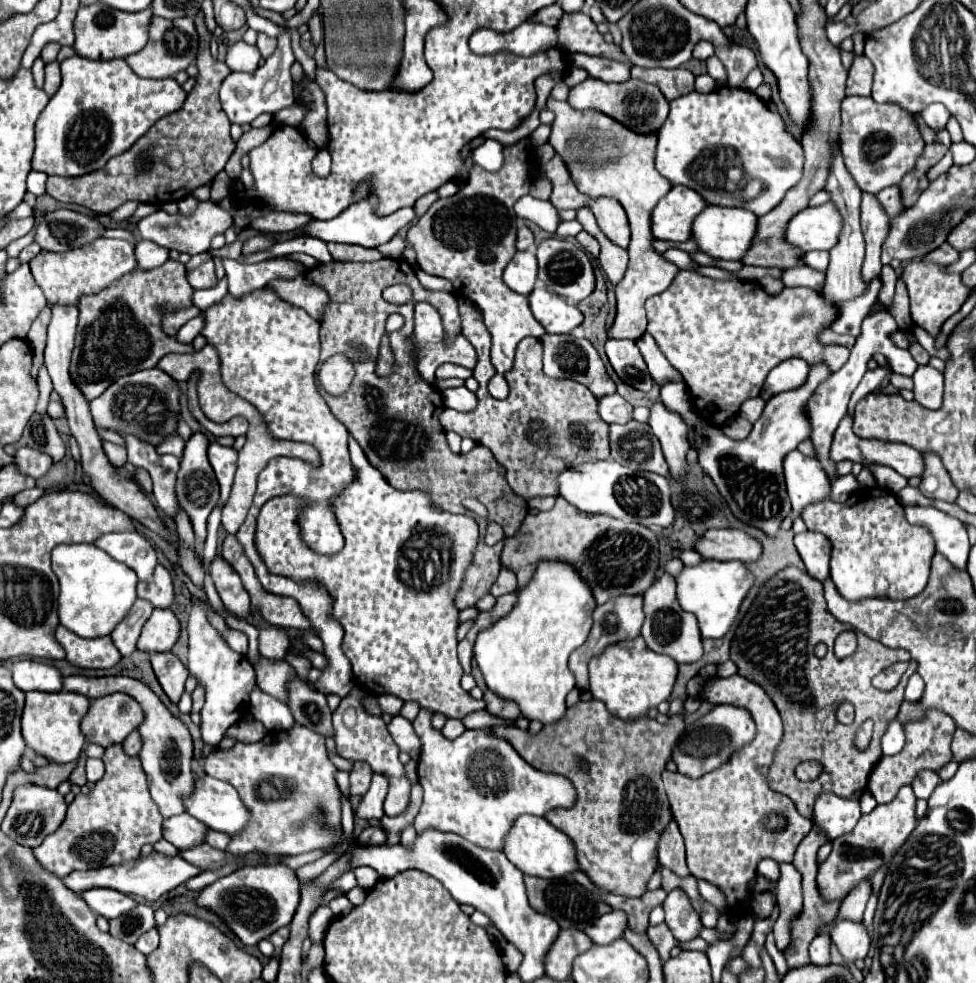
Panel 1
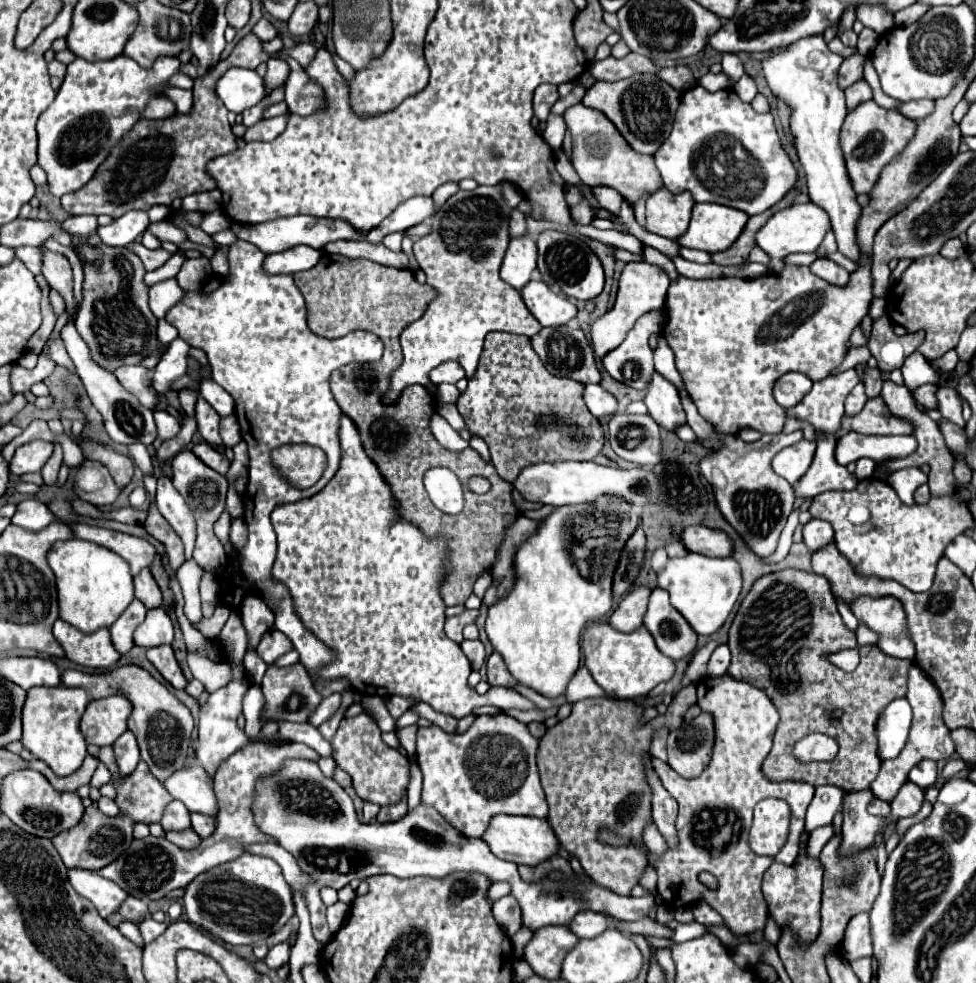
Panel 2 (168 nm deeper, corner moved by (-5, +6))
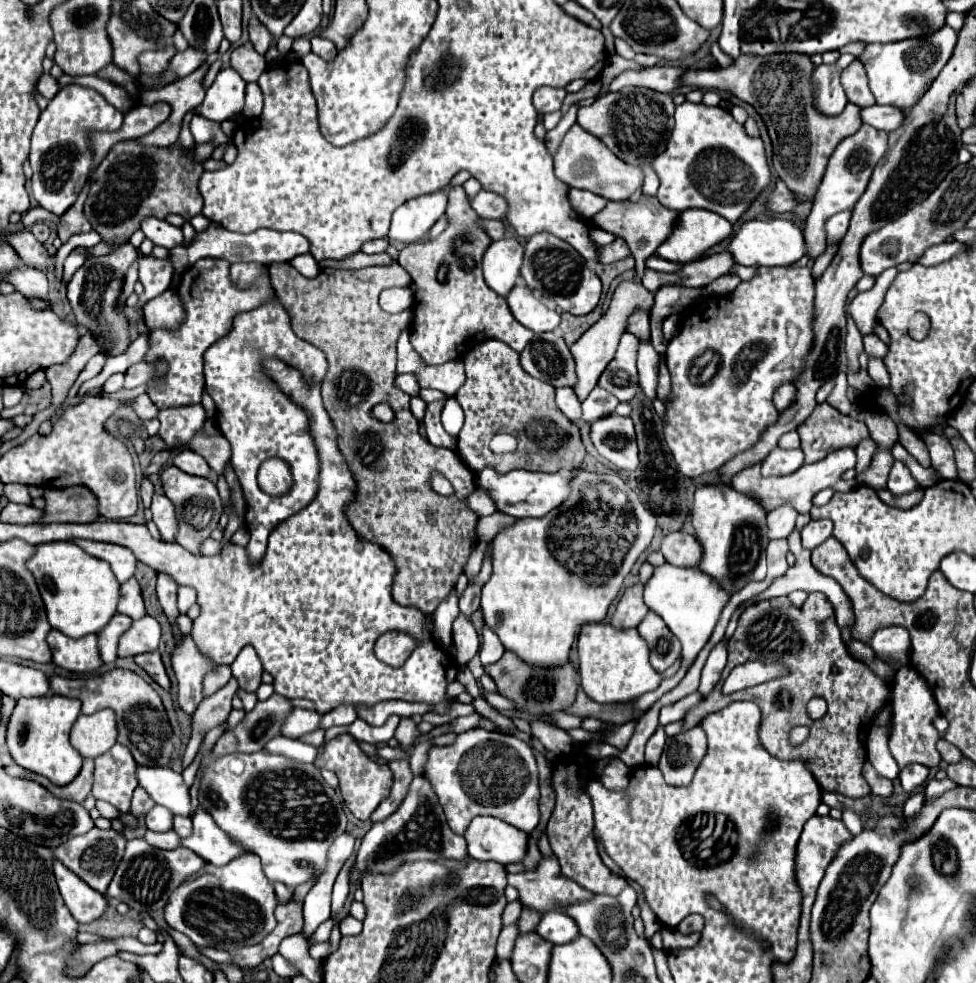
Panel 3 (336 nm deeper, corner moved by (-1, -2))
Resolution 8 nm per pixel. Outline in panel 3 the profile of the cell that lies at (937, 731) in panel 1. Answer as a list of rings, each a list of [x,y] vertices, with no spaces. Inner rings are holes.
[[[901,667],[895,673],[891,709],[893,709],[893,731],[889,737],[889,747],[899,769],[905,769],[911,763],[937,767],[941,763],[939,751],[935,747],[939,741],[939,731],[935,729],[933,721],[939,717],[939,707],[937,701],[933,699],[931,687],[925,683],[925,679],[919,673],[915,673],[915,669]]]

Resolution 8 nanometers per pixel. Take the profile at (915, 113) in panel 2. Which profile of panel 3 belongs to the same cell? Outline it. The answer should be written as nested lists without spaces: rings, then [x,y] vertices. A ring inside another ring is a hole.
[[[873,105],[861,109],[861,119],[867,125],[873,125],[883,131],[895,131],[905,123],[905,111],[899,107],[885,107],[885,105]]]

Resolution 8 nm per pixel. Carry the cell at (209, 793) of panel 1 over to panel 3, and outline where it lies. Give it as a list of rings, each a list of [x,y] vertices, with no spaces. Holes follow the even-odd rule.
[[[137,767],[139,785],[173,815],[191,815],[191,795],[183,775],[169,767]]]

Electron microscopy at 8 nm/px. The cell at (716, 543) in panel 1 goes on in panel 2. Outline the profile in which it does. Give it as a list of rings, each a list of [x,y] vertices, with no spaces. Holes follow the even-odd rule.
[[[703,525],[685,527],[681,533],[681,543],[689,553],[699,553],[705,557],[729,557],[733,553],[731,539],[723,531]]]

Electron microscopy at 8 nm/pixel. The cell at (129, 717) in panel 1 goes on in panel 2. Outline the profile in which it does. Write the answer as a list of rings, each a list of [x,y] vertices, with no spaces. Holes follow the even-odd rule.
[[[123,695],[89,701],[79,723],[85,741],[97,747],[113,745],[115,739],[127,731],[131,709],[131,703]]]

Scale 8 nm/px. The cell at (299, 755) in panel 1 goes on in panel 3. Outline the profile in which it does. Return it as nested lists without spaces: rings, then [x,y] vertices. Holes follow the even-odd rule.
[[[133,839],[127,843],[127,855],[121,859],[117,873],[113,875],[113,879],[107,887],[107,897],[115,897],[115,899],[123,901],[139,913],[159,911],[165,907],[169,895],[179,887],[179,883],[193,877],[205,865],[207,865],[205,859],[201,859],[187,847],[163,851],[163,849],[149,847],[149,843],[145,843],[145,839]]]

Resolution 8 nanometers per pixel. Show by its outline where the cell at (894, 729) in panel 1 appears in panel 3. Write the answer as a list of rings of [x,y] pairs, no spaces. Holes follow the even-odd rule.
[[[873,725],[869,729],[867,739],[867,759],[875,767],[875,771],[887,779],[895,779],[899,775],[899,767],[889,751],[889,727]]]

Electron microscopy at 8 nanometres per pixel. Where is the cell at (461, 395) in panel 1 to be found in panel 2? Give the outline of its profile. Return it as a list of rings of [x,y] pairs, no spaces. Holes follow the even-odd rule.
[[[441,383],[441,385],[437,385],[437,395],[435,397],[441,403],[455,403],[459,399],[459,391],[451,383]]]

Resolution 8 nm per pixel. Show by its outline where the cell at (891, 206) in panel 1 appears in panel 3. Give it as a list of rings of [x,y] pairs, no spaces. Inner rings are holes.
[[[777,181],[775,191],[771,193],[767,205],[775,213],[783,213],[783,211],[793,211],[799,205],[799,199],[783,181]]]

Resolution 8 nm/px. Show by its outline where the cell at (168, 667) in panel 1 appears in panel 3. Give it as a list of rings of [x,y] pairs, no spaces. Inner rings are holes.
[[[159,651],[141,653],[141,655],[135,657],[135,663],[139,663],[141,669],[145,669],[145,671],[151,675],[151,679],[153,679],[155,683],[159,683],[165,691],[171,689],[171,681],[169,681],[169,677],[167,677],[167,671],[165,671],[165,667],[163,667],[163,661],[161,661]]]

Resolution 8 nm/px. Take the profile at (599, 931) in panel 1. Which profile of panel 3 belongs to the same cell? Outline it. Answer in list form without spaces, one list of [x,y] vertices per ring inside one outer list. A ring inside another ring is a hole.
[[[545,913],[541,917],[541,923],[537,925],[537,933],[543,939],[549,939],[553,945],[571,943],[575,937],[581,935],[579,927],[565,913]]]

